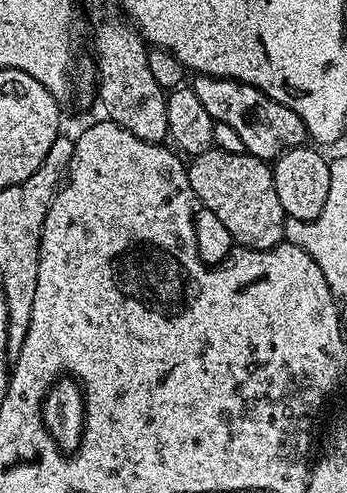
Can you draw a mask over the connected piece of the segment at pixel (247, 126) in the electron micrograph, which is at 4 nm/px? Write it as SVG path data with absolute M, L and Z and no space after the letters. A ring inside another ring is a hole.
M197 75L194 80L191 86L203 109L211 113L214 123L235 129L246 152L256 159L272 161L284 151L290 151L292 147L302 146L306 142L307 132L299 113L287 109L287 105L279 105L279 101L267 97L259 89L241 83L238 79L217 79L214 75Z

